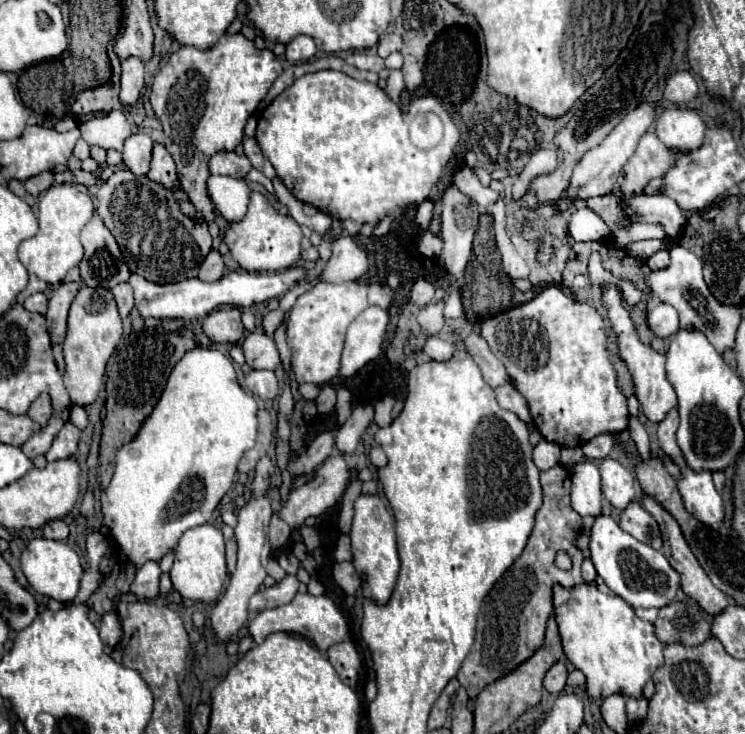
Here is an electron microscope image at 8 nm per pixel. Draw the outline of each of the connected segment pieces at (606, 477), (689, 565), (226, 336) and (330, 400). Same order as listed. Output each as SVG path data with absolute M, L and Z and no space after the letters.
M604 459L600 465L600 475L602 475L602 493L616 509L622 511L636 499L634 489L636 479L624 465L620 465L614 459Z
M644 497L644 509L658 521L660 533L668 533L668 543L670 543L670 553L672 553L672 557L670 557L670 565L680 573L680 587L682 587L682 591L684 591L688 597L692 597L692 599L694 599L694 601L696 601L708 615L714 617L716 613L722 613L722 611L728 607L728 597L726 597L720 589L716 589L716 587L710 583L708 575L702 571L702 567L698 565L694 553L690 551L688 543L684 541L682 531L680 531L678 523L674 521L674 517L672 517L666 509L662 509L652 497Z
M222 307L204 317L202 329L212 343L236 343L244 337L244 325L240 321L240 309Z
M325 386L320 393L316 399L316 401L319 401L316 402L318 412L325 414L333 411L336 405L336 392L334 389L330 386Z

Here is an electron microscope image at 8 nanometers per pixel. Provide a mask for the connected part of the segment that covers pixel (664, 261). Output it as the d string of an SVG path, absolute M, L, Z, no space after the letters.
M666 249L654 253L652 257L646 259L646 265L648 265L650 269L664 269L668 263L670 263L670 257L668 257L668 251L666 251Z

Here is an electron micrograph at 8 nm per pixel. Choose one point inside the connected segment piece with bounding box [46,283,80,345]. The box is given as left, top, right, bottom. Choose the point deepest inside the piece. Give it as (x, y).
(60, 300)

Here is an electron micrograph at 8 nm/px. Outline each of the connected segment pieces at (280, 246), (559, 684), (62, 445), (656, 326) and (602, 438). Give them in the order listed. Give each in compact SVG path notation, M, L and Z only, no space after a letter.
M252 191L248 213L242 221L228 221L224 231L224 243L230 247L232 259L250 273L262 273L262 271L282 271L300 259L300 241L302 241L302 229L300 225L290 217L274 209L274 205L258 191Z
M558 661L558 663L556 663L556 665L552 665L552 667L550 667L550 671L546 673L546 677L544 677L544 687L546 687L550 693L558 695L558 693L562 693L562 691L564 691L566 677L568 677L566 665L564 665L562 661Z
M66 423L60 433L56 435L56 441L52 443L50 451L46 453L48 461L58 461L58 459L68 459L76 453L78 449L78 439L80 439L80 429L74 427L72 423Z
M660 303L658 307L654 307L648 313L648 327L654 331L654 335L658 339L668 339L672 337L678 329L680 329L680 321L678 321L678 313L672 305Z
M600 433L596 437L592 437L588 443L582 445L582 451L588 459L604 459L608 457L610 449L618 443L618 435L614 433Z

